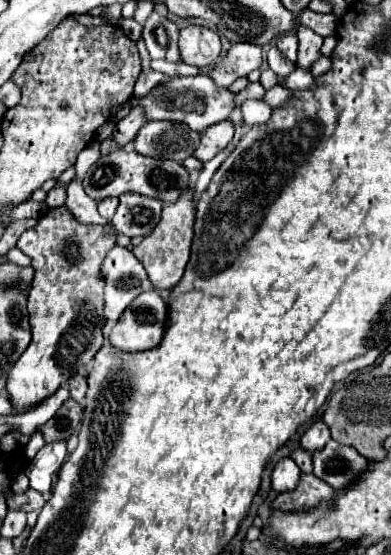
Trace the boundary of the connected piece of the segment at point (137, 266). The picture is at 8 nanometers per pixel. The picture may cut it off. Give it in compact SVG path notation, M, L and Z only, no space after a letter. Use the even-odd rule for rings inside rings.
M115 246L103 262L103 276L107 278L105 290L105 318L117 320L121 312L143 292L155 290L147 278L143 264L135 254L123 246ZM105 262L109 262L105 270Z

